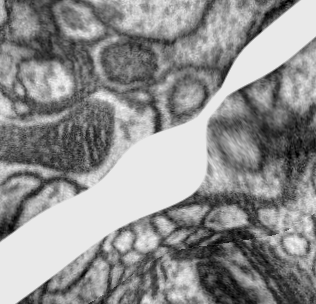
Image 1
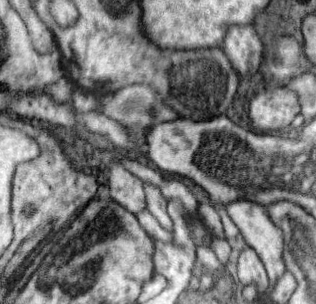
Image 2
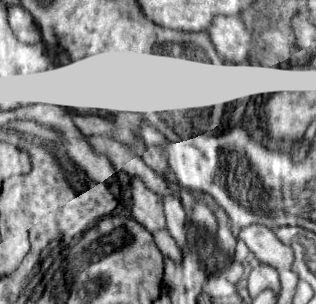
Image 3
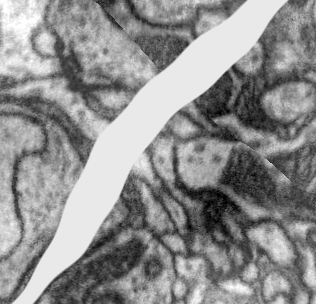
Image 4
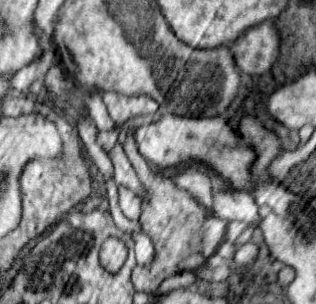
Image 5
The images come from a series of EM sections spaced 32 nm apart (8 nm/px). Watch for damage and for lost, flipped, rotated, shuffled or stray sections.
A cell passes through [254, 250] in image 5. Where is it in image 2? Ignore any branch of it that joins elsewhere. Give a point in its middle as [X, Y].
[250, 268]

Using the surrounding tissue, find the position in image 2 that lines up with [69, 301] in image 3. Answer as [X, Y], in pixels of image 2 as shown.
[52, 293]

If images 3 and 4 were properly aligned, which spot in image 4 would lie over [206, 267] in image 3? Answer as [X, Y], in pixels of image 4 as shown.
[217, 261]

